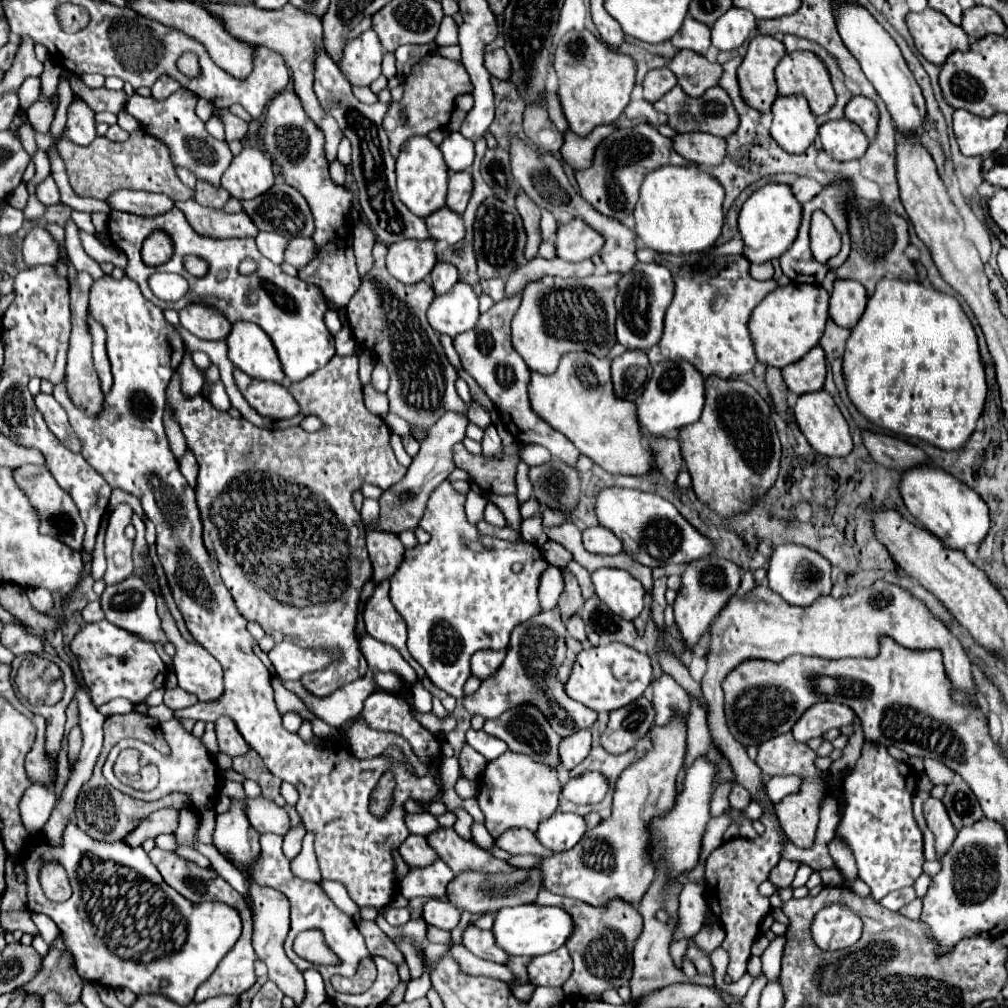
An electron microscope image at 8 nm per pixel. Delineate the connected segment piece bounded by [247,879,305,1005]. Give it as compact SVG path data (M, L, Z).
M247 881L249 883L249 893L253 899L253 907L255 907L255 915L253 915L253 949L257 953L257 957L267 965L269 973L267 977L289 997L295 999L295 1003L299 1005L303 995L305 995L305 983L303 983L303 975L295 969L295 965L287 959L285 951L283 951L283 941L289 933L289 901L283 893L271 889L271 887L259 887L255 881Z

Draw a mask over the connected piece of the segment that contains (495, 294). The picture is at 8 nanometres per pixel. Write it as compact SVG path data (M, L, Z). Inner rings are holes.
M481 279L481 287L487 295L493 297L493 301L501 301L505 299L505 293L503 293L503 287L505 287L505 281L501 279L493 279L493 281L483 281Z

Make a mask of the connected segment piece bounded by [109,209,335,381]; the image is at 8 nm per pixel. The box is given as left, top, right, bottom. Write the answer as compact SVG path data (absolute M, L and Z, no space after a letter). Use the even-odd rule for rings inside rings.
M171 209L169 213L163 213L161 217L139 217L133 213L125 211L113 211L109 215L109 237L115 247L119 247L129 263L127 263L127 277L137 281L141 285L143 295L159 305L161 309L183 309L191 303L201 303L207 307L213 307L221 311L229 323L237 321L251 321L259 325L273 341L277 353L283 353L283 371L289 381L301 381L319 367L323 367L333 355L335 355L335 345L333 345L333 335L325 327L323 315L329 309L327 299L323 291L317 285L309 285L301 281L299 277L289 277L285 275L279 265L271 263L267 257L263 257L255 245L255 239L207 239L197 235L191 225L187 223L185 215L179 209ZM163 229L173 237L175 243L175 253L173 259L161 267L149 267L141 259L141 243L143 239L155 231ZM185 255L197 255L203 261L207 261L209 269L207 275L195 277L187 273L183 259ZM243 259L253 259L257 263L257 271L251 275L239 273L239 263ZM157 271L173 271L183 275L189 281L189 293L181 297L179 301L161 301L153 295L153 291L147 285L147 277L157 273Z

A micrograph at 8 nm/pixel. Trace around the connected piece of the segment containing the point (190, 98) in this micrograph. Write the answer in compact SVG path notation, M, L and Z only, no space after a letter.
M179 89L165 101L157 101L153 97L141 97L135 93L129 99L125 111L129 111L141 123L145 133L149 133L151 137L159 139L161 143L165 143L169 147L173 165L185 167L199 181L207 181L213 187L219 187L219 177L221 177L223 169L229 167L233 155L229 151L227 141L217 141L215 137L211 137L207 133L205 123L195 115L195 103L197 103L197 97L195 97L195 93L189 93L189 89Z

